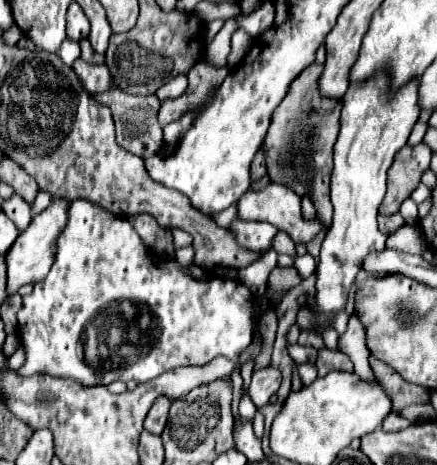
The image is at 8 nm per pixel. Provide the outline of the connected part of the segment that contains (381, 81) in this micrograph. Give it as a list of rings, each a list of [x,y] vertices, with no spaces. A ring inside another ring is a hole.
[[[375,73],[369,81],[351,83],[343,97],[341,131],[335,143],[335,167],[331,173],[333,223],[321,245],[317,267],[317,309],[315,315],[329,325],[331,311],[343,311],[347,295],[367,253],[385,249],[387,235],[377,229],[377,209],[385,197],[387,169],[395,153],[407,143],[413,125],[419,119],[419,79],[411,79],[401,89],[391,91],[391,77]]]

